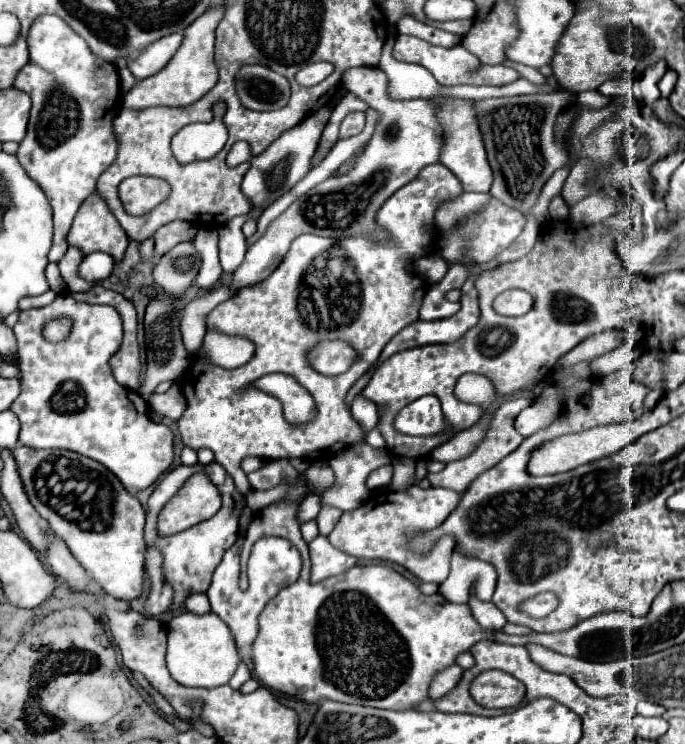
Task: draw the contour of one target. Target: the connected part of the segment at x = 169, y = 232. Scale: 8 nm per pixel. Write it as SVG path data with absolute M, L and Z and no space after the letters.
M169 222L155 232L155 252L163 256L179 242L193 242L197 236L197 226L191 222Z

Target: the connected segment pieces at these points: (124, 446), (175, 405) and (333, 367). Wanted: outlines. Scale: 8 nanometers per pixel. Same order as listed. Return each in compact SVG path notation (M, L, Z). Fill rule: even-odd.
M63 292L49 306L21 312L13 332L17 336L21 394L11 404L11 410L21 420L19 442L23 446L63 448L93 458L111 470L129 494L153 486L171 468L173 432L149 420L147 402L137 392L117 384L111 376L107 362L123 340L119 312L115 308L77 302ZM63 312L77 322L77 328L73 328L65 342L45 342L41 336L43 322Z
M173 384L165 394L153 394L151 396L151 408L161 414L163 418L169 418L173 422L177 422L185 410L185 398L183 392L177 384Z
M323 342L309 352L309 362L317 372L341 374L355 360L355 350L347 342Z

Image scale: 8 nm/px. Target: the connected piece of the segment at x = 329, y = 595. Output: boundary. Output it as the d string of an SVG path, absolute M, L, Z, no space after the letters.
M271 504L259 510L247 528L245 544L241 550L241 580L239 588L247 590L247 563L251 546L263 536L281 536L291 540L301 552L303 570L295 584L283 588L273 602L269 602L259 614L259 634L253 644L253 674L263 686L277 692L297 696L303 702L319 704L323 700L335 700L345 704L361 704L387 710L411 710L415 704L427 698L427 688L435 672L455 662L455 656L469 650L475 642L487 640L489 630L483 630L467 604L451 604L443 596L425 596L415 584L405 580L399 572L383 564L353 566L339 576L331 576L317 584L311 584L311 560L307 542L301 538L299 522L295 520L299 504L295 508L283 508L283 504Z

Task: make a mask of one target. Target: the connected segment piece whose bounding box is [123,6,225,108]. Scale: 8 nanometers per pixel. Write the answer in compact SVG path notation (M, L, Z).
M217 6L211 12L205 12L195 20L195 24L187 26L183 30L183 44L167 62L163 70L157 74L139 80L125 96L123 106L125 108L149 108L149 106L187 106L199 100L203 94L207 94L215 82L217 82L217 66L213 62L213 42L215 42L215 26L223 18L225 8Z

